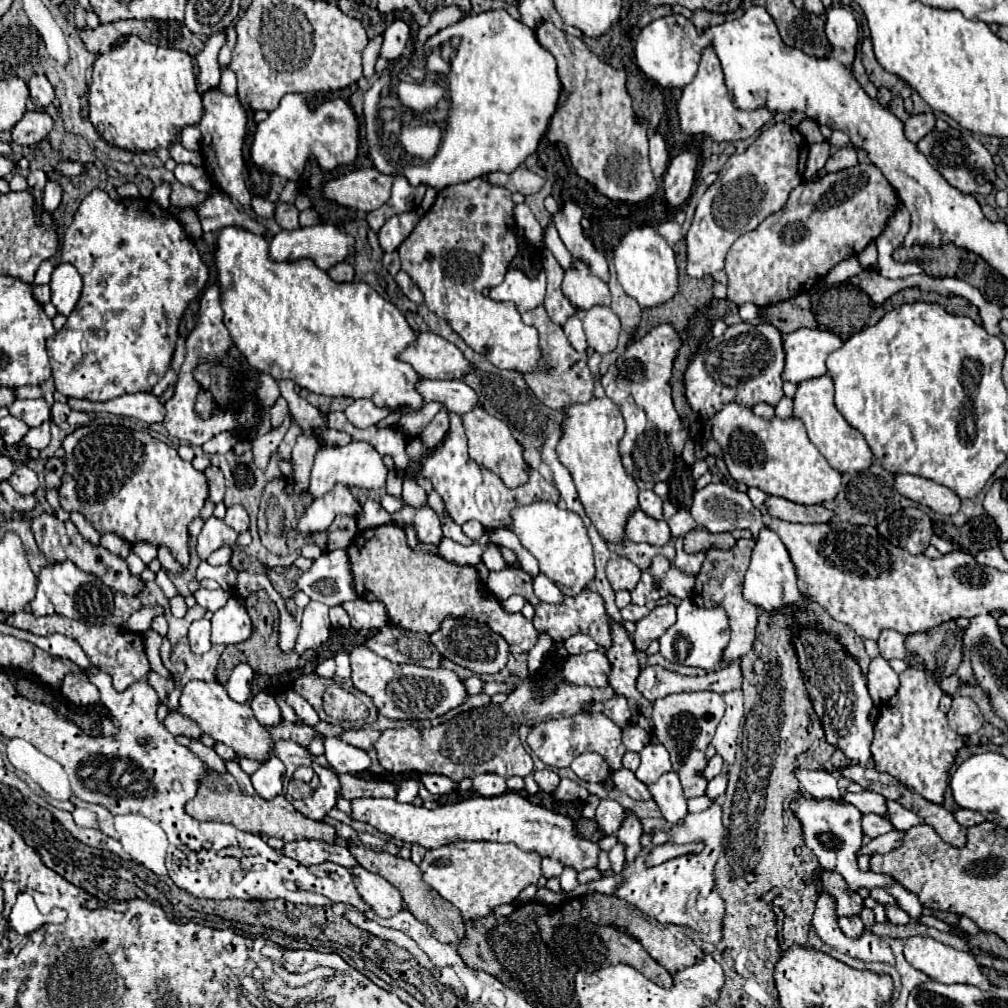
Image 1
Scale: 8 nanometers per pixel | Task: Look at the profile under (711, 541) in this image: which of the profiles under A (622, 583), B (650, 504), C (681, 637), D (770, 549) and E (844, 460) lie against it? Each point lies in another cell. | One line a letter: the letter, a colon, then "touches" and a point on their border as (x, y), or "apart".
A: apart
B: apart
C: apart
D: apart
E: apart

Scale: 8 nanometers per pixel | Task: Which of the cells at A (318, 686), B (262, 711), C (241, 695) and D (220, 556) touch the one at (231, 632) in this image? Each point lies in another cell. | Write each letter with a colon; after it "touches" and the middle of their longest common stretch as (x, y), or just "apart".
A: apart
B: apart
C: apart
D: apart

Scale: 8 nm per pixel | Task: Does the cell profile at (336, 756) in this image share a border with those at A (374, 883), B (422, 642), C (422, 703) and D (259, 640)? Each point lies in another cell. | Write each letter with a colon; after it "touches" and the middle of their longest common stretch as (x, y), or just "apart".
A: apart
B: apart
C: apart
D: apart

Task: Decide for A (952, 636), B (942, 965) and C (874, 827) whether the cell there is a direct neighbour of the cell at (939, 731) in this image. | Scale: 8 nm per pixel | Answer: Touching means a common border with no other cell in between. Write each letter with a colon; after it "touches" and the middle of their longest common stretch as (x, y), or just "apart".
A: touches (931, 675)
B: apart
C: apart

